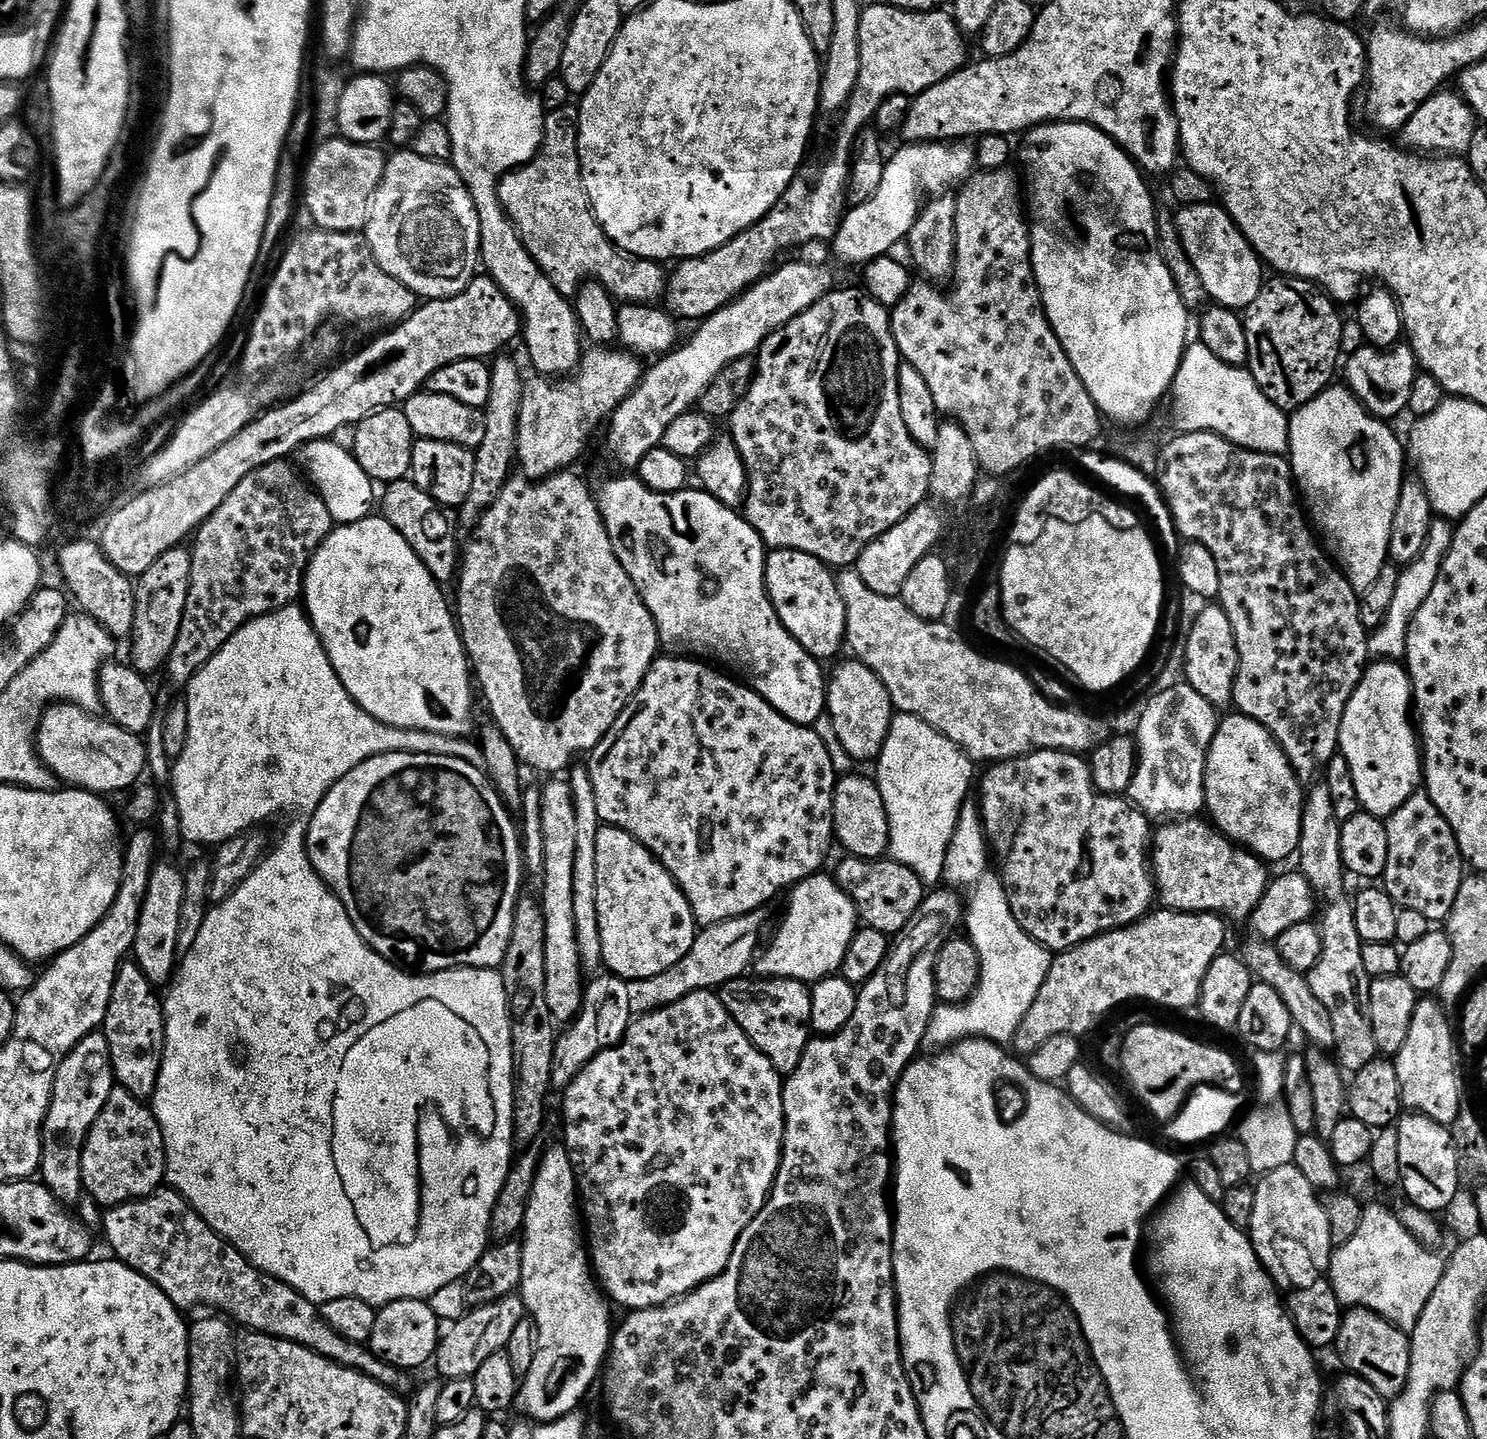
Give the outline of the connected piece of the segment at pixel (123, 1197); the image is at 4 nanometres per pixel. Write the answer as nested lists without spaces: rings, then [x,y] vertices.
[[[119,1086],[113,1087],[112,1099],[103,1110],[98,1114],[98,1118],[94,1122],[94,1126],[90,1130],[90,1134],[84,1143],[82,1150],[82,1182],[84,1183],[84,1192],[92,1195],[92,1200],[96,1204],[101,1204],[101,1209],[107,1210],[116,1208],[119,1204],[124,1204],[128,1200],[140,1200],[143,1196],[149,1196],[151,1192],[159,1192],[166,1180],[166,1161],[164,1159],[164,1139],[160,1133],[160,1127],[156,1121],[156,1114],[145,1101],[139,1100],[136,1096],[131,1096],[125,1088]]]

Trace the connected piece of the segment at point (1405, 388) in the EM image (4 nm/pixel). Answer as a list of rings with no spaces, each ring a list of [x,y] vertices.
[[[1396,346],[1391,350],[1363,347],[1358,349],[1348,361],[1347,359],[1343,361],[1343,383],[1360,399],[1360,405],[1371,416],[1377,416],[1385,422],[1391,421],[1393,419],[1391,416],[1398,415],[1400,411],[1403,413],[1408,407],[1412,383],[1416,381],[1418,375],[1416,355],[1408,346]]]

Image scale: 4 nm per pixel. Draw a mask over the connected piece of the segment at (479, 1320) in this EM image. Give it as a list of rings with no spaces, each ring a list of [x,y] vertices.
[[[516,1294],[467,1311],[465,1316],[455,1321],[449,1327],[451,1329],[449,1331],[447,1329],[440,1339],[434,1357],[434,1365],[436,1364],[439,1374],[447,1381],[471,1379],[486,1358],[503,1351],[508,1346],[510,1337],[514,1334],[514,1328],[518,1321],[525,1319],[525,1316],[524,1301]]]

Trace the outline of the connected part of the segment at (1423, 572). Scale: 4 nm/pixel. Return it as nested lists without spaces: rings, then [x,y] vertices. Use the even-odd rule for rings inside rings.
[[[1443,518],[1433,519],[1432,529],[1428,532],[1428,541],[1417,560],[1412,561],[1399,573],[1397,589],[1394,592],[1393,601],[1390,602],[1389,612],[1380,625],[1369,635],[1368,655],[1376,660],[1399,661],[1406,650],[1406,638],[1408,627],[1414,618],[1414,614],[1426,602],[1430,590],[1434,590],[1434,582],[1440,573],[1440,567],[1448,547],[1452,544],[1454,528],[1449,521]]]

